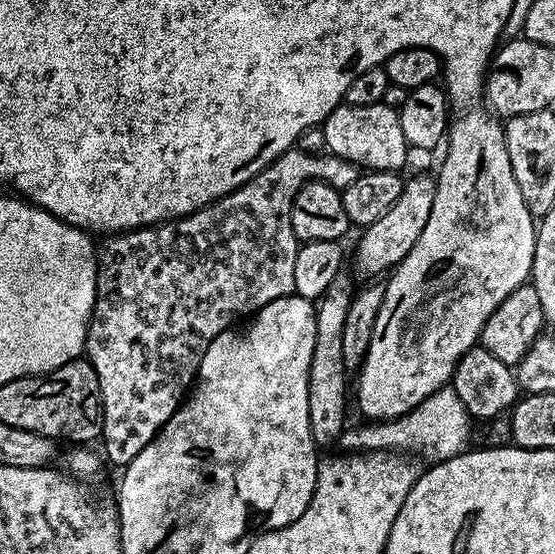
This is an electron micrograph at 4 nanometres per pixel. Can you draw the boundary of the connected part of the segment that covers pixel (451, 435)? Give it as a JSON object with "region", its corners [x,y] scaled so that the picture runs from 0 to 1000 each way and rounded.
{"region":[[[816,695],[796,699],[778,717],[757,724],[750,738],[728,745],[717,756],[681,760],[659,773],[645,785],[647,809],[663,814],[706,814],[712,818],[737,818],[741,823],[762,821],[768,832],[795,832],[813,829],[841,812],[847,792],[847,747],[836,738],[836,724],[822,717]]]}

